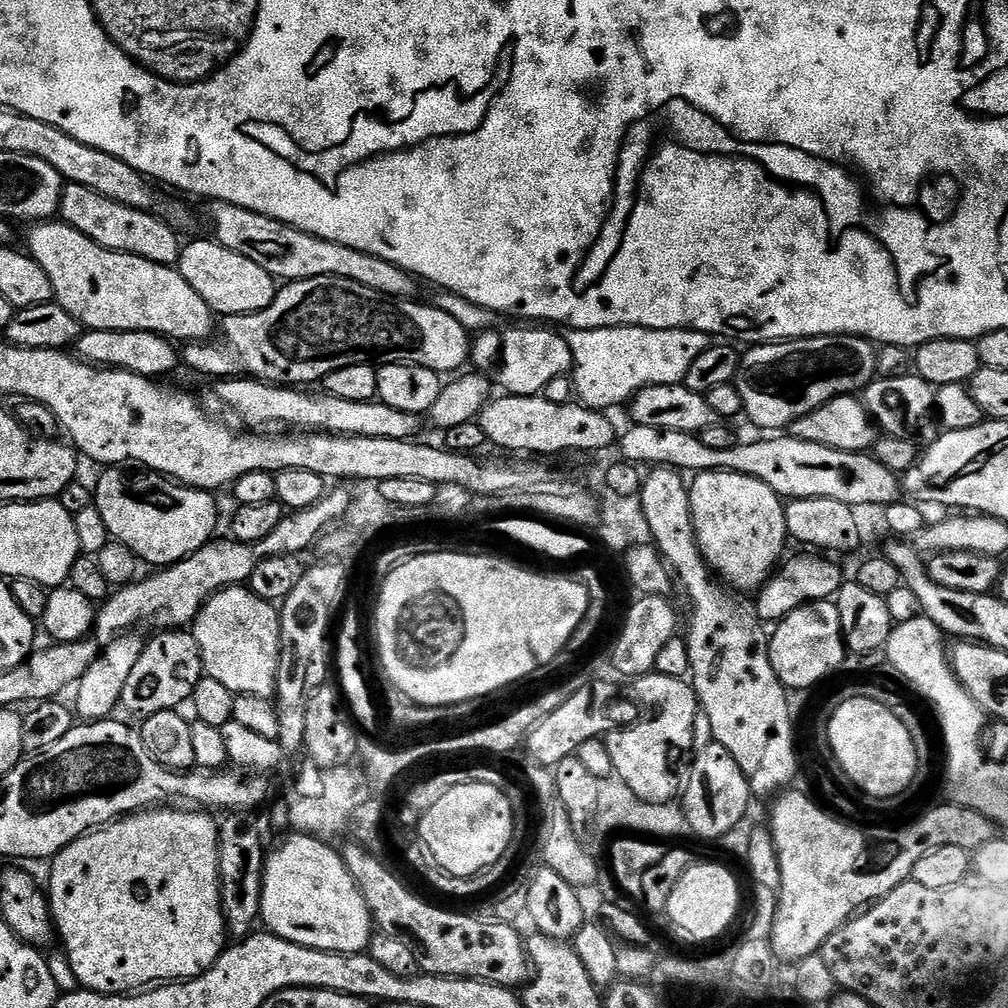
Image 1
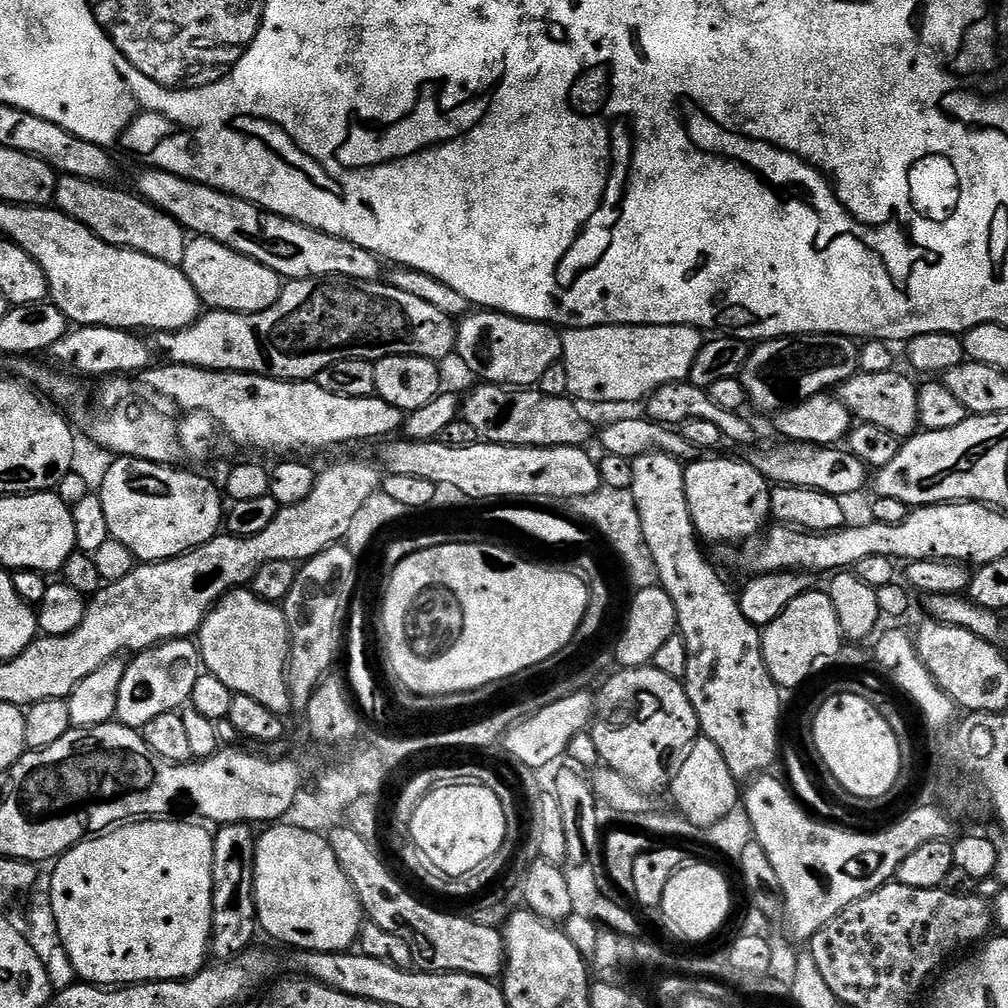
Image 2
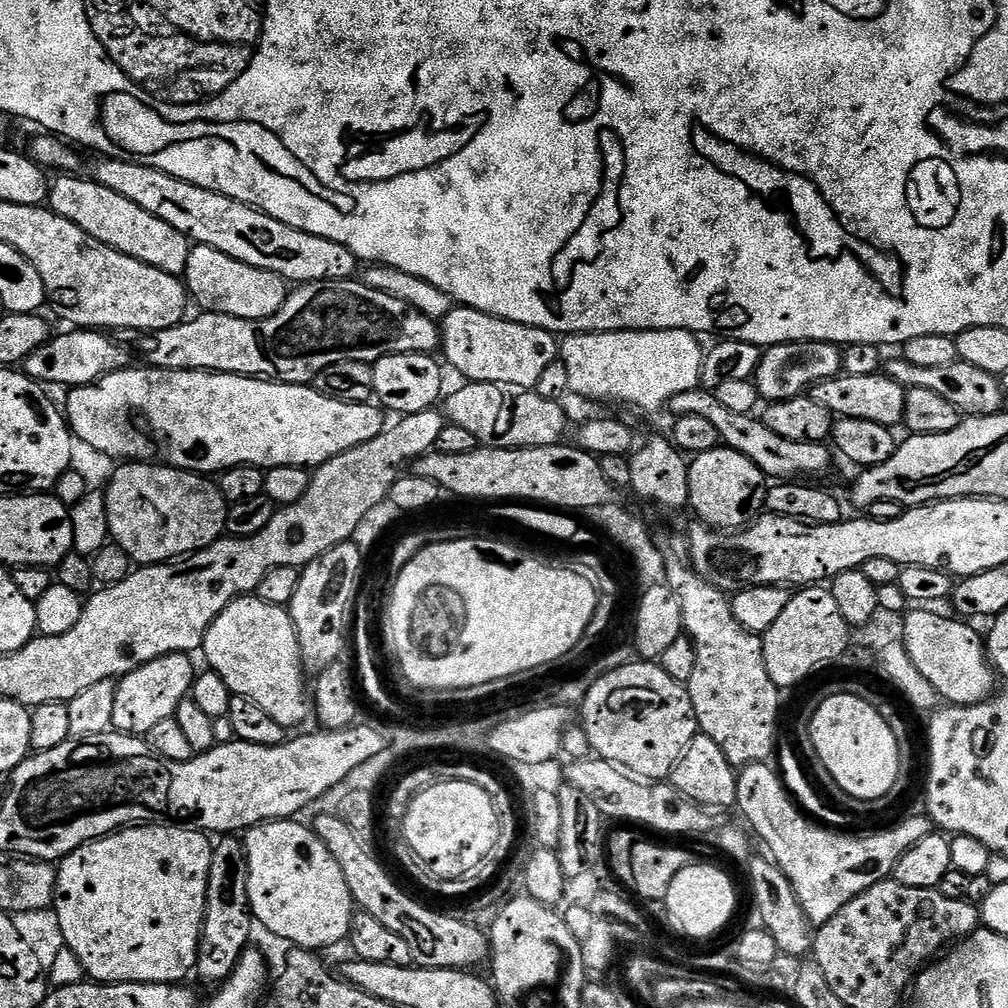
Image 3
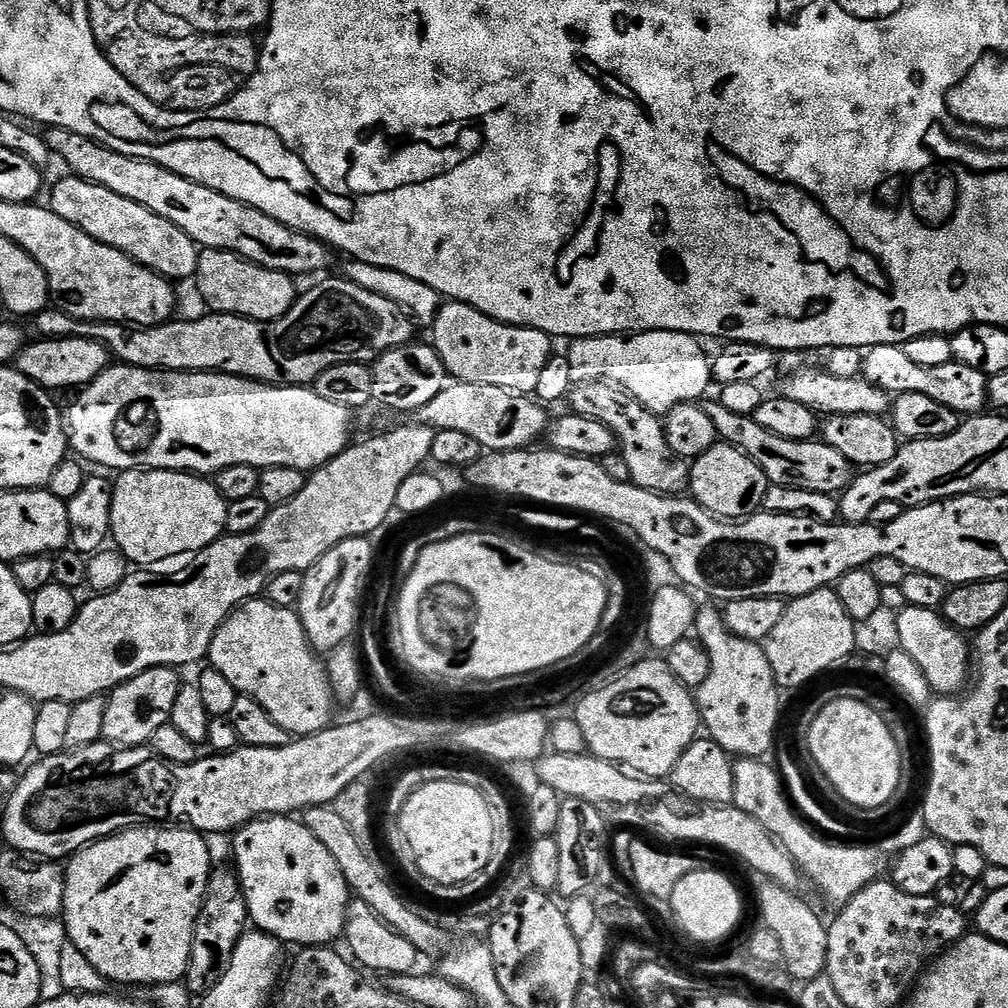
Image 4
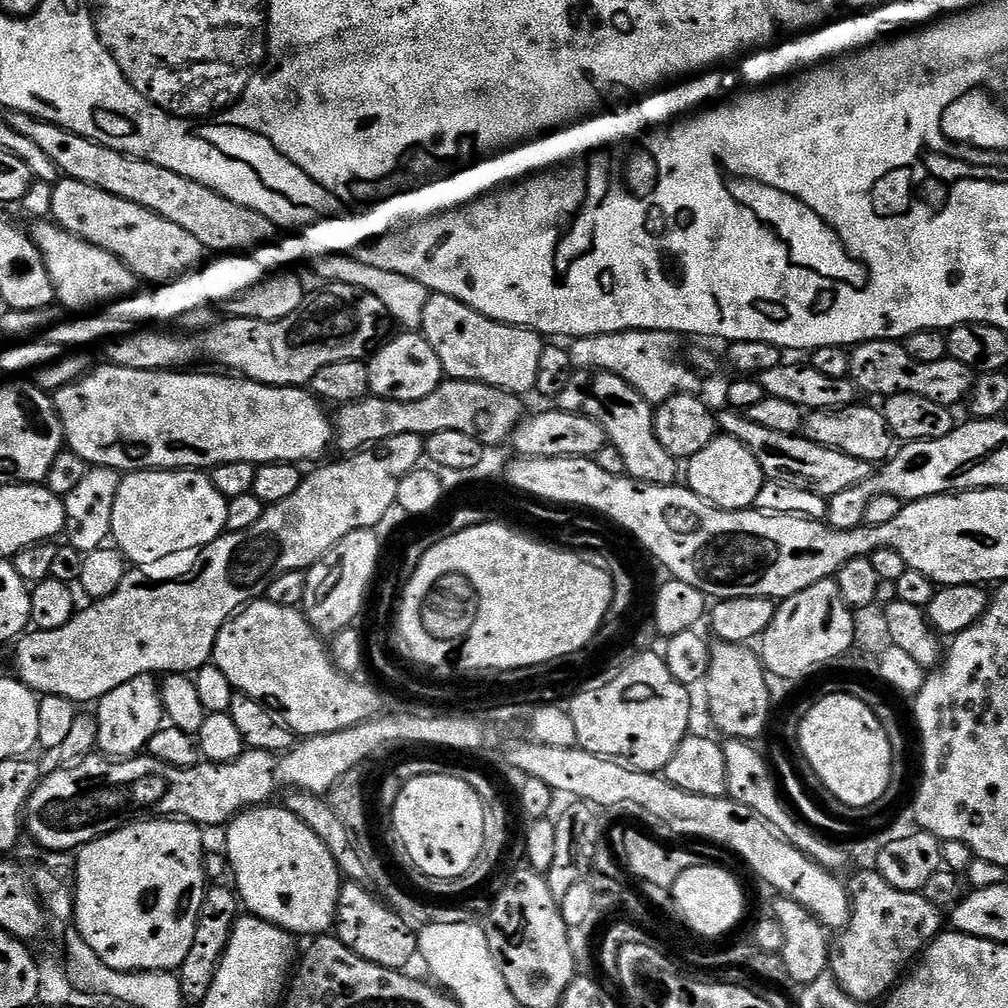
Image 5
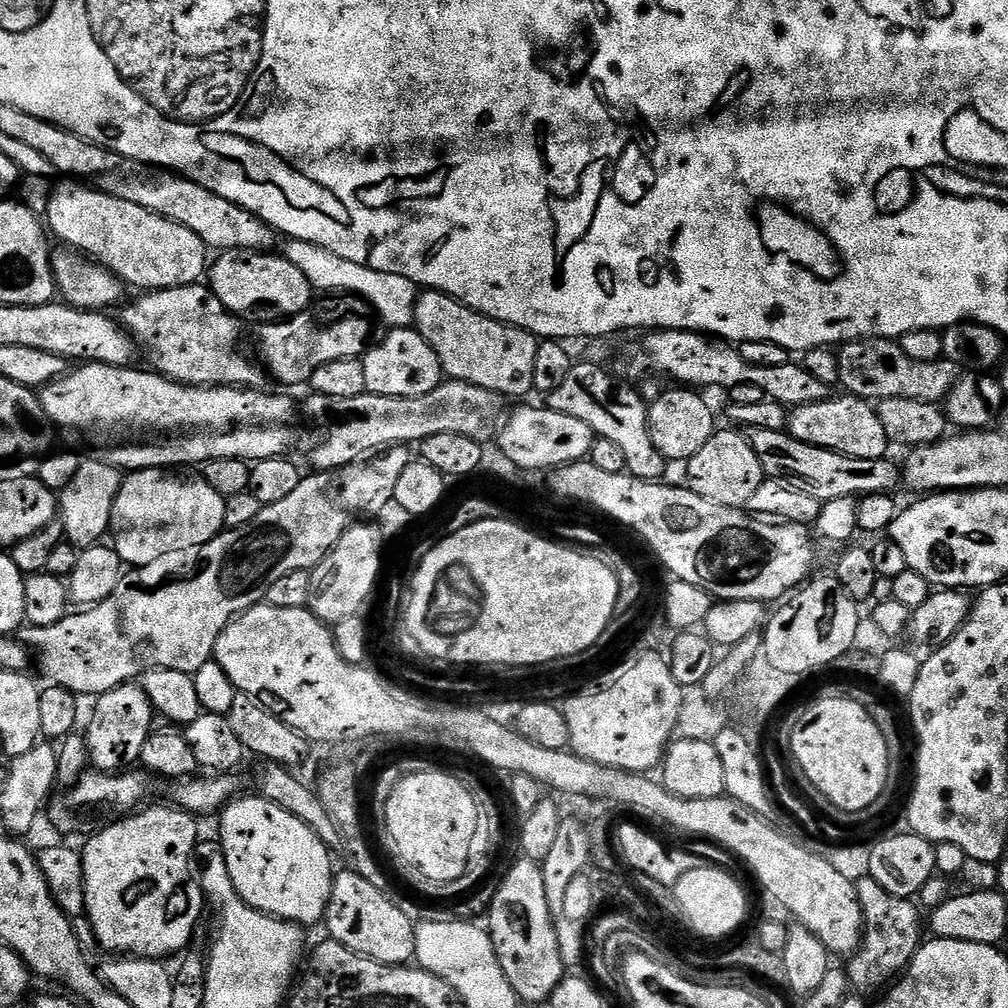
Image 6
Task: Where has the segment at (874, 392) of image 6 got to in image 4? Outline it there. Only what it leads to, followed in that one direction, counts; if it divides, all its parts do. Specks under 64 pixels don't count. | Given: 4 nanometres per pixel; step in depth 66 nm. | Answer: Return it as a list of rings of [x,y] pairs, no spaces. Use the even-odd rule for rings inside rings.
[[[899,344],[874,346],[864,352],[864,361],[860,376],[883,392],[893,397],[902,394],[926,394],[942,406],[959,412],[961,417],[971,418],[985,411],[988,404],[988,377],[971,366],[962,366],[957,360],[946,362],[946,366],[917,366]]]

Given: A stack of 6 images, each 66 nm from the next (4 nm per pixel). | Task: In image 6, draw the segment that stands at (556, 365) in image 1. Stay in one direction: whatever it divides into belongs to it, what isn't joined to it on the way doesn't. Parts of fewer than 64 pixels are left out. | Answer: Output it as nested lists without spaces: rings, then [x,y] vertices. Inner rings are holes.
[[[424,290],[416,297],[415,331],[434,350],[440,363],[440,371],[449,380],[470,382],[479,388],[494,390],[500,396],[524,396],[534,389],[534,354],[536,353],[537,337],[525,328],[515,328],[513,324],[503,324],[475,312],[465,304],[460,304],[454,297],[444,292]]]

